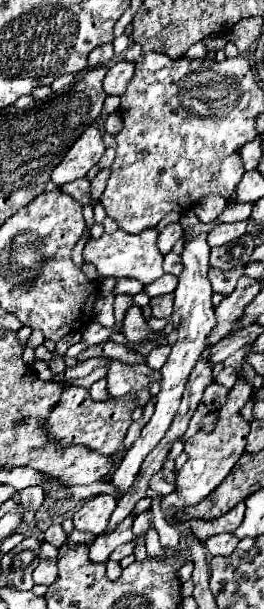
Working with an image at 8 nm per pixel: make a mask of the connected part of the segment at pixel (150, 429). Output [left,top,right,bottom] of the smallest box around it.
[112,232,216,496]

